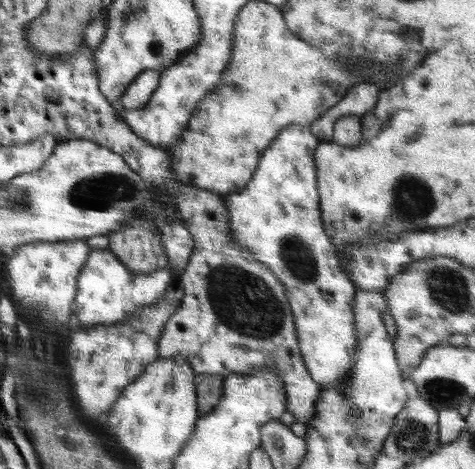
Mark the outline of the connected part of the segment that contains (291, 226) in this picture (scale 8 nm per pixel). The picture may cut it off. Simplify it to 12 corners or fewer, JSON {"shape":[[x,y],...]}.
{"shape":[[309,127],[219,194],[231,236],[285,287],[324,389],[354,369],[357,288],[321,216]]}

